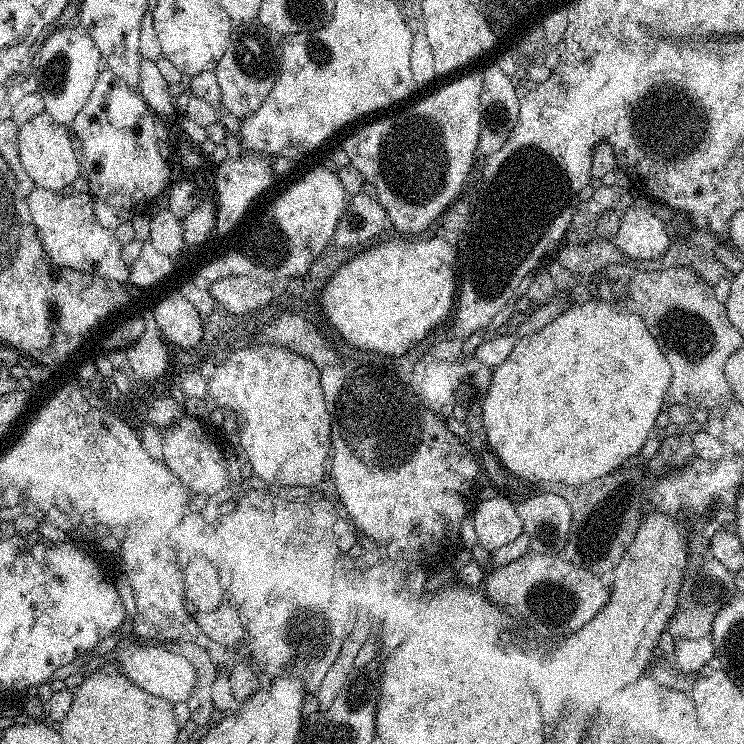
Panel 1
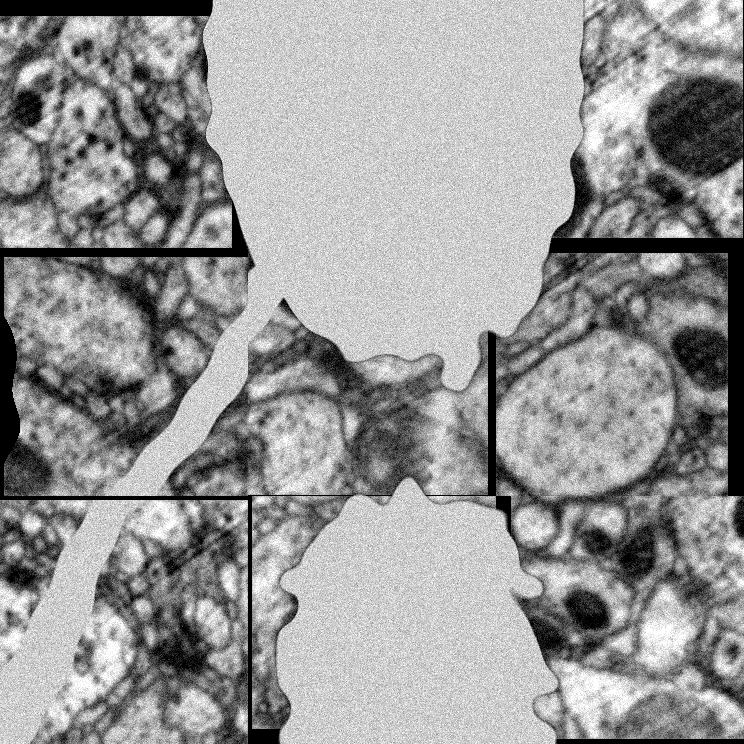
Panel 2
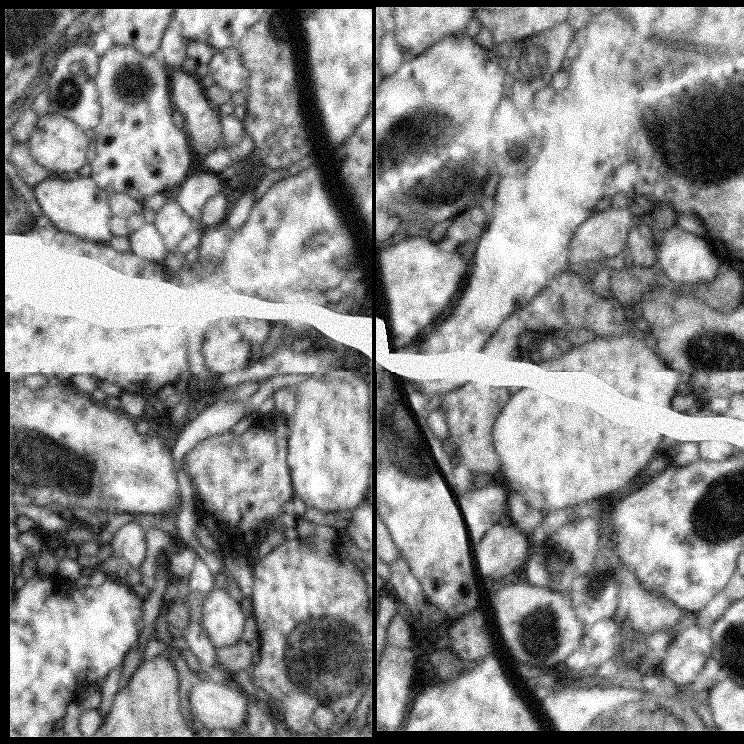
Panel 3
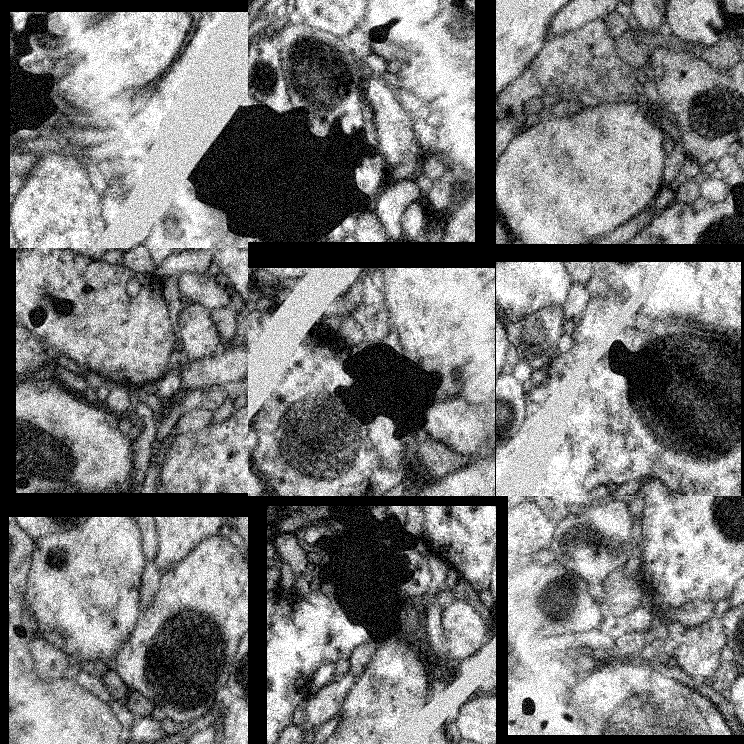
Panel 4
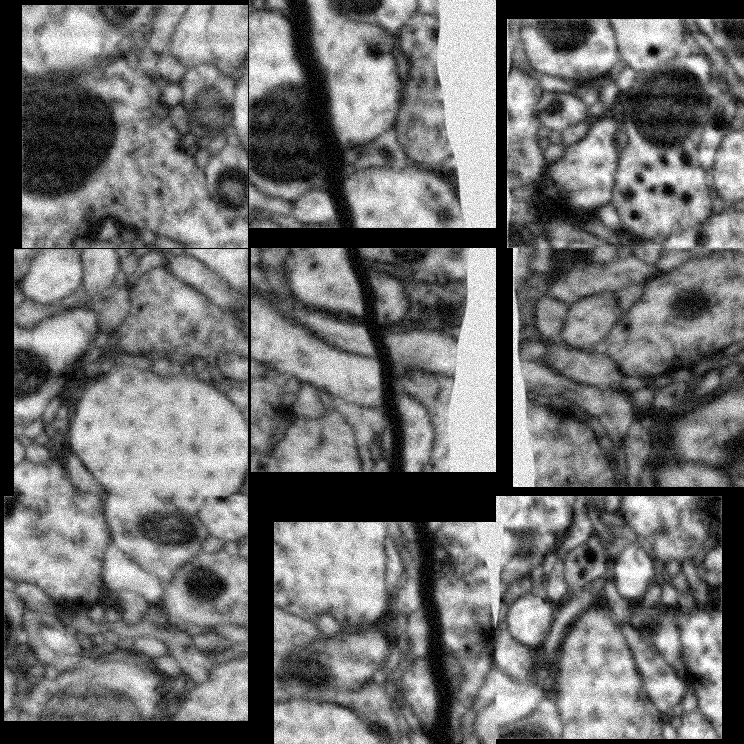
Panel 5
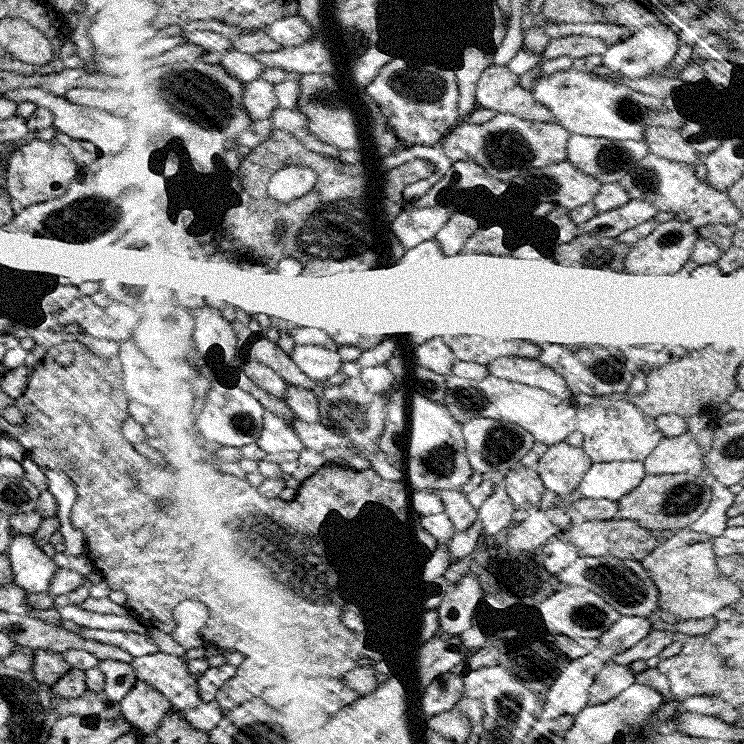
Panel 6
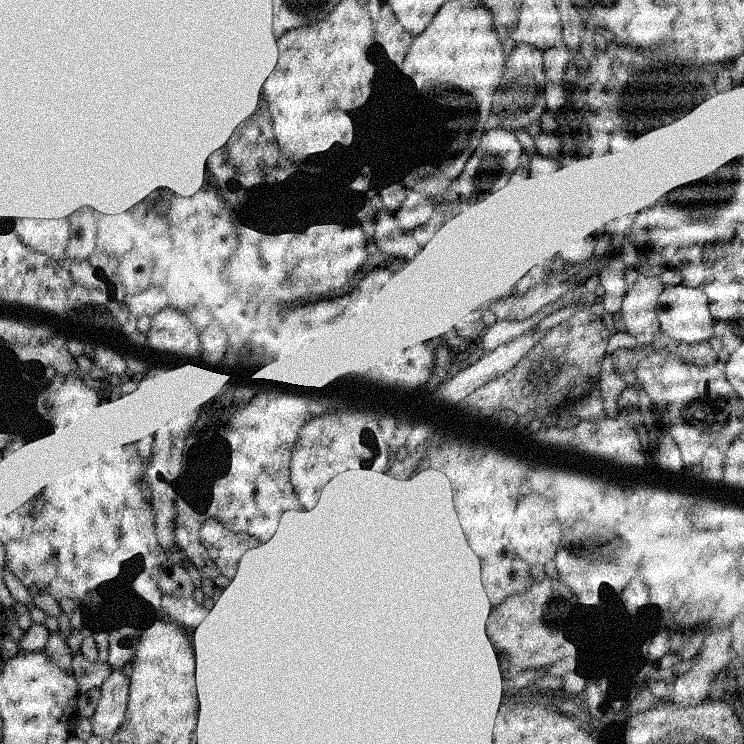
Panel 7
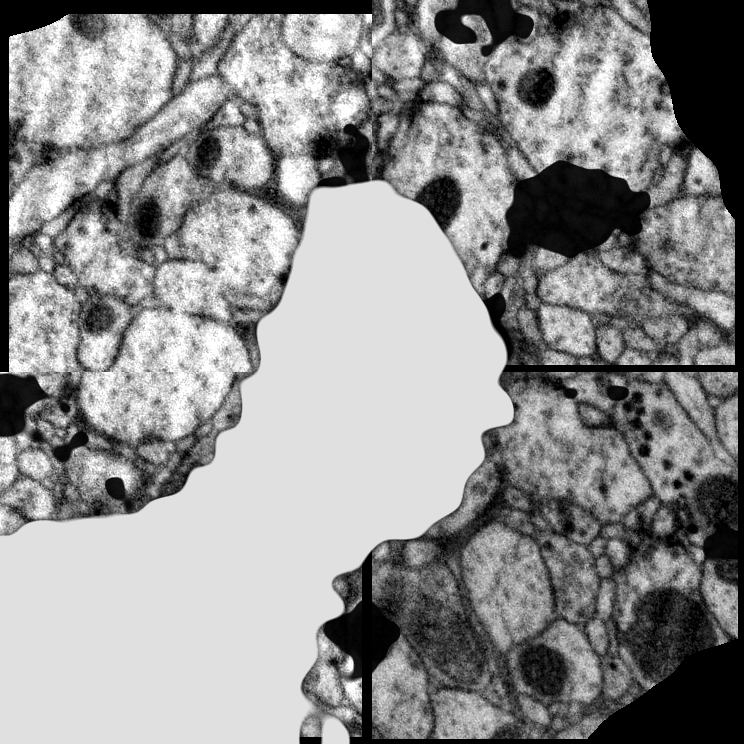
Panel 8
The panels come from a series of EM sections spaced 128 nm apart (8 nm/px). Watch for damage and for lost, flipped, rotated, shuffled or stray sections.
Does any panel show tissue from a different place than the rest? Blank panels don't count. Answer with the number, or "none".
6

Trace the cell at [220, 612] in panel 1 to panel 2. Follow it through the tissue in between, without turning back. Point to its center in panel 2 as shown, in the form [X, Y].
[229, 664]

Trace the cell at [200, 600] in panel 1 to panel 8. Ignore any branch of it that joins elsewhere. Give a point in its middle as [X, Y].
[400, 56]

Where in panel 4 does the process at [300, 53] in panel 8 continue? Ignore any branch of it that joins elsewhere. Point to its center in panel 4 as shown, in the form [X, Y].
[491, 720]

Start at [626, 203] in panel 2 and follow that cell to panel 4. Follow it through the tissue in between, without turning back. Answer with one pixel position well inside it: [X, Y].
[593, 4]

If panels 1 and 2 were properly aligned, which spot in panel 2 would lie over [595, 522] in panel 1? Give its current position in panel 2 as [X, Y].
[642, 527]

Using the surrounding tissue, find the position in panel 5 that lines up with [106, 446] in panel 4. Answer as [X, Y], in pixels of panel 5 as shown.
[668, 441]

